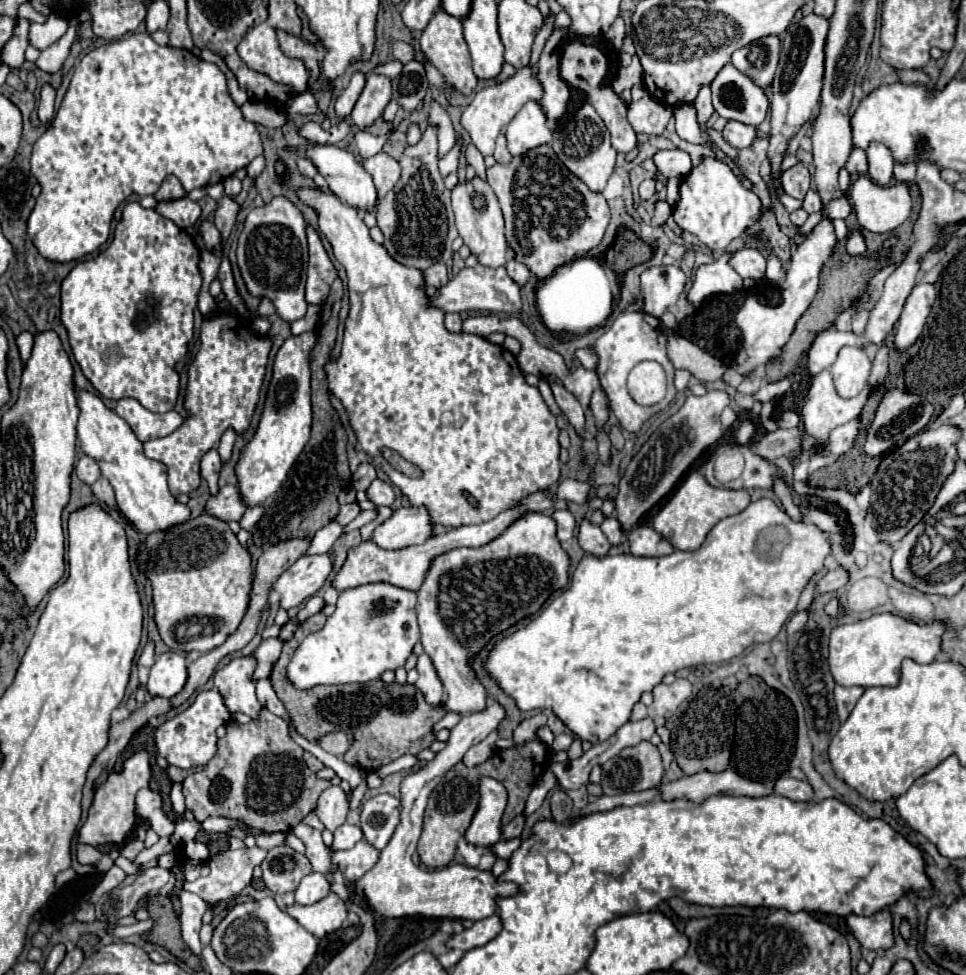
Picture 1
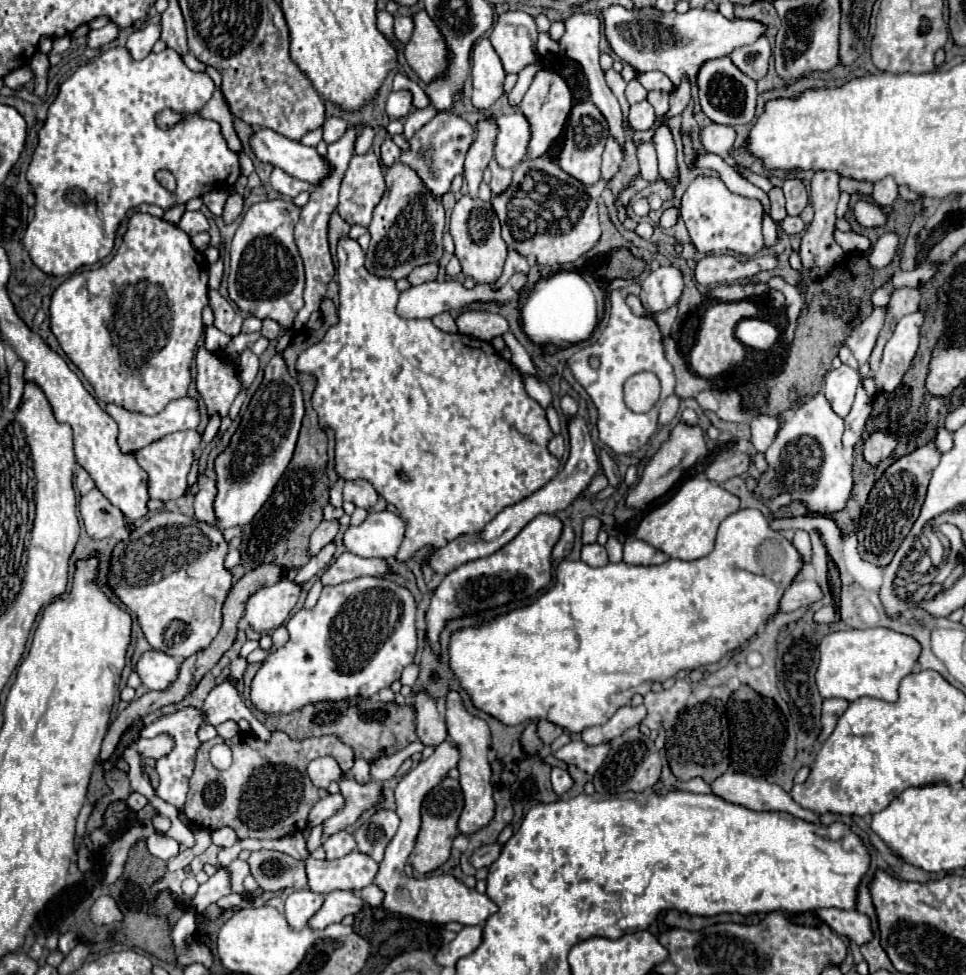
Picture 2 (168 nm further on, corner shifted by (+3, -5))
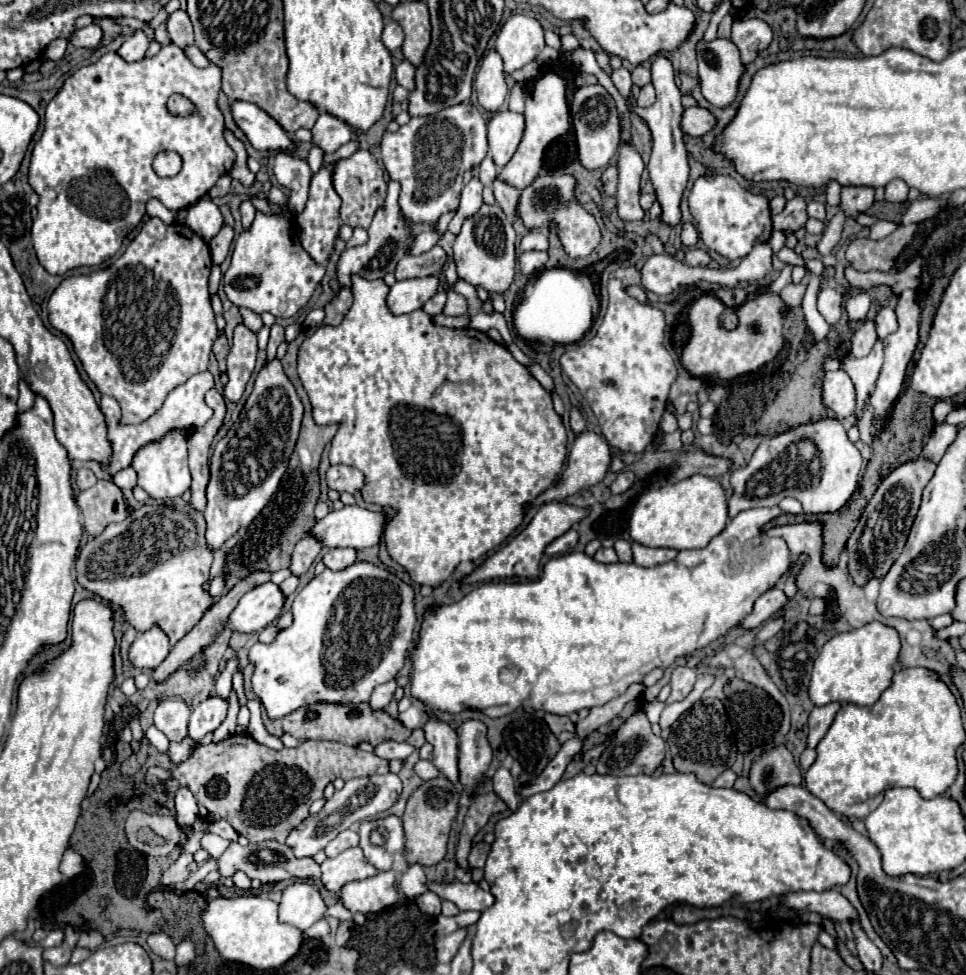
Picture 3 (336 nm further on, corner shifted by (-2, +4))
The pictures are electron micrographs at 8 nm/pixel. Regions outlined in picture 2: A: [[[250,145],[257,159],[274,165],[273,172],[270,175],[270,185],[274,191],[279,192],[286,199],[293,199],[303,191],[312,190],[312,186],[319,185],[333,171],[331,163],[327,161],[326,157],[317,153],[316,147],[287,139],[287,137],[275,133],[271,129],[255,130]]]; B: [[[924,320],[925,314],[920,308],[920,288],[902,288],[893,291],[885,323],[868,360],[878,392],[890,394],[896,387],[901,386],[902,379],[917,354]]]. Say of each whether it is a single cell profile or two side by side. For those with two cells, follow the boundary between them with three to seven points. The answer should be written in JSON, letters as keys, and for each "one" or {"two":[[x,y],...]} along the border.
{"A":{"two":[[274,168],[282,168],[288,174],[312,185]]},"B":{"two":[[919,309],[905,314],[896,323],[890,337],[884,344],[878,367],[872,371]]}}

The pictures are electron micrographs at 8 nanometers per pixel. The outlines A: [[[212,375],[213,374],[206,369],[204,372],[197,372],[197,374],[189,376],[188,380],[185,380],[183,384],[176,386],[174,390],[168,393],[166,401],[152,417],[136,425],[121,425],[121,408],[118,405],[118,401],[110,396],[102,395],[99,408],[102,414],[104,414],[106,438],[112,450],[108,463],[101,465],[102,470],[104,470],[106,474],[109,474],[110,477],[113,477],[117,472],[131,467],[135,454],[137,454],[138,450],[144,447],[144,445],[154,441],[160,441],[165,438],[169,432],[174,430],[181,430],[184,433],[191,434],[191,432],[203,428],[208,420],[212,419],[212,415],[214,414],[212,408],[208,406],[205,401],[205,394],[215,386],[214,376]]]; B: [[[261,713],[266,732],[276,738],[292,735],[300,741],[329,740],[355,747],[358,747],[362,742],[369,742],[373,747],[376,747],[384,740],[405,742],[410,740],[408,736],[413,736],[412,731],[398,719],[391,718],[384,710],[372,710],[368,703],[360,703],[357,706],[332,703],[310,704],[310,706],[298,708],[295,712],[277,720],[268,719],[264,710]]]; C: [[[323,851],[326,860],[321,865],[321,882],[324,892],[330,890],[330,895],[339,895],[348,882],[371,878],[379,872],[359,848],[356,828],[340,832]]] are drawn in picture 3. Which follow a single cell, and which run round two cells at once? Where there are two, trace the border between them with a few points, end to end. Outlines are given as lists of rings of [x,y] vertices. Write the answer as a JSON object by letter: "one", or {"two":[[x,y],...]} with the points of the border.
{"A":"one","B":"one","C":{"two":[[358,846],[347,847],[333,857],[326,857]]}}

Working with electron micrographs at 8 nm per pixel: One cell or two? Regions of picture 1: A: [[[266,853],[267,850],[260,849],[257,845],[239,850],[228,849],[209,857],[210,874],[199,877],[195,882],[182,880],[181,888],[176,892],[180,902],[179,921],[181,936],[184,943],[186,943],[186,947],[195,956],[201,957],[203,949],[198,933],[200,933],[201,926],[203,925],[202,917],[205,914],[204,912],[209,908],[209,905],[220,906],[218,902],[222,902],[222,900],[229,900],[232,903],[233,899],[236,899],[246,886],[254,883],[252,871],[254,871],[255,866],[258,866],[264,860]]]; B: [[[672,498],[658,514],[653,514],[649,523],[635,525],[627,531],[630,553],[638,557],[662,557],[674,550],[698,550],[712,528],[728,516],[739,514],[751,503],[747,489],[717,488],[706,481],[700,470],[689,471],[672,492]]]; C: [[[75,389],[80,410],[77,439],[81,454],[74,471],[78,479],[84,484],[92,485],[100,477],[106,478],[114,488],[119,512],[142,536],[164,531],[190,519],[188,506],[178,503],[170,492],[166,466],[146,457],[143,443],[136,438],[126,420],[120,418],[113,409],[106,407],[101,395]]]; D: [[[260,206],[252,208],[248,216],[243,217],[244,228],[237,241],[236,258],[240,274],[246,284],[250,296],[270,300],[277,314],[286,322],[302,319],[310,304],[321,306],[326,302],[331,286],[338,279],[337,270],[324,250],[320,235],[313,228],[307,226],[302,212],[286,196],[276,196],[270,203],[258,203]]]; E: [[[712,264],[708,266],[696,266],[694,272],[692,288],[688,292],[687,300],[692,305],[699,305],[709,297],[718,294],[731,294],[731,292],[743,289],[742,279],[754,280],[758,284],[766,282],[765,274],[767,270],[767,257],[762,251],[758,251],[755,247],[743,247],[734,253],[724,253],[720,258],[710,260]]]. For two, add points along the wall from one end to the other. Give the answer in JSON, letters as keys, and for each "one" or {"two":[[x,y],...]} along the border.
{"A":{"two":[[181,888],[191,891],[208,905]]},"B":{"two":[[648,525],[651,525],[664,536],[674,549]]},"C":{"two":[[81,454],[89,455],[96,462],[101,476]]},"D":{"two":[[306,224],[304,230],[308,259],[306,261],[304,299],[309,304]]},"E":{"two":[[732,253],[728,260],[729,265],[741,279]]}}

